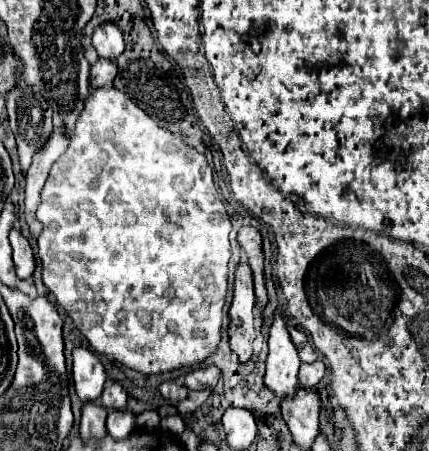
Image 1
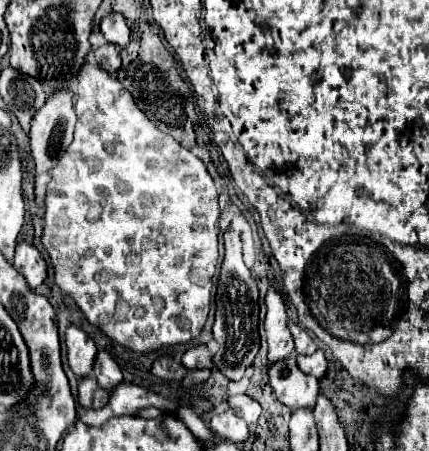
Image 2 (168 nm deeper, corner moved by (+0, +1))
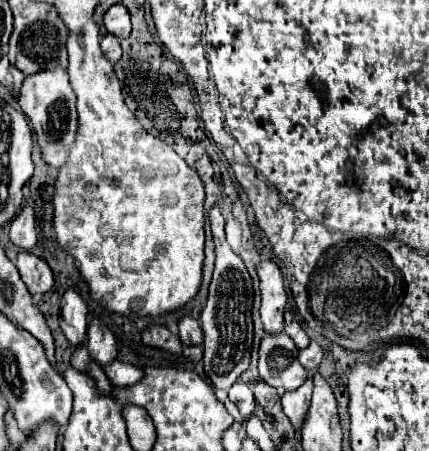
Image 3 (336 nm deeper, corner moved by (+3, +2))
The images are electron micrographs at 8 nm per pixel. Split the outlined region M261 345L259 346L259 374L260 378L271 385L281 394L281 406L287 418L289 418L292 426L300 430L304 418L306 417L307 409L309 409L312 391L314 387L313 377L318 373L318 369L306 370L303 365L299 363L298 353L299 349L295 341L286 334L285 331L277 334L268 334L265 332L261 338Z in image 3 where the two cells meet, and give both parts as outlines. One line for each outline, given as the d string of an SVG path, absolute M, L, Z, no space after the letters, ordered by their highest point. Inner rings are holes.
M285 331L277 334L265 332L259 346L260 378L282 394L296 390L306 382L306 368L299 363L299 349Z
M318 369L309 370L306 382L303 382L303 385L296 390L290 390L280 395L283 412L289 418L292 426L298 430L301 428L311 403L314 387L313 377L316 373L318 373Z

